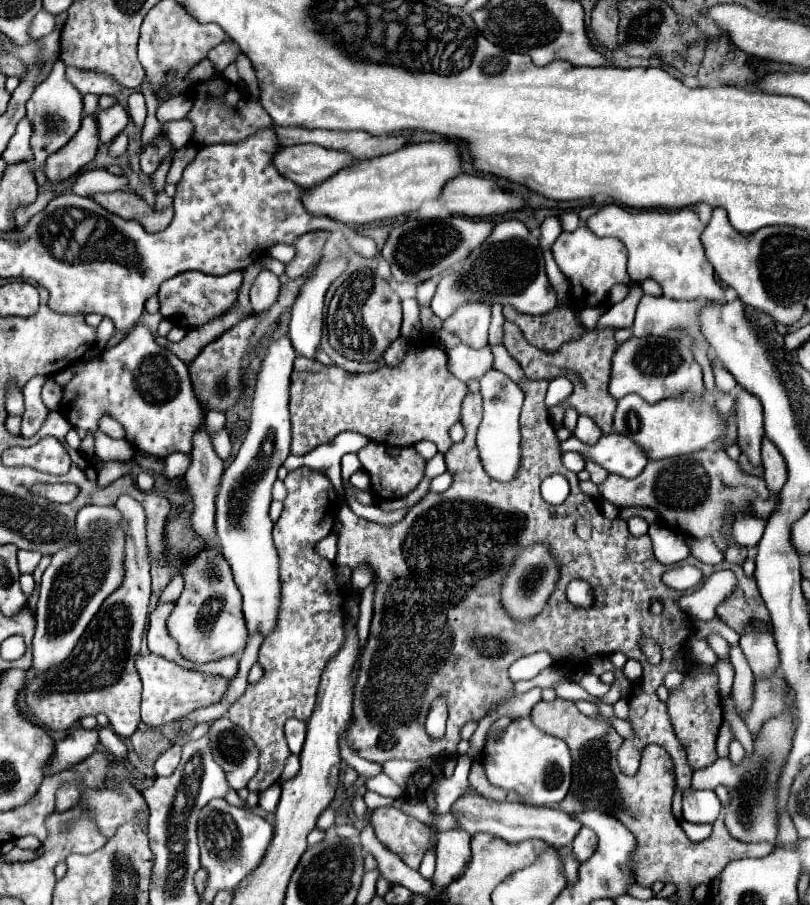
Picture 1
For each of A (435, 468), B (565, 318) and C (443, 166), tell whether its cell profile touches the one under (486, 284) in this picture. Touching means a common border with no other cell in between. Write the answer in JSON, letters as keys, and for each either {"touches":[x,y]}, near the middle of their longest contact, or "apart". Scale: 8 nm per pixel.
{"A":"apart","B":{"touches":[530,313]},"C":"apart"}

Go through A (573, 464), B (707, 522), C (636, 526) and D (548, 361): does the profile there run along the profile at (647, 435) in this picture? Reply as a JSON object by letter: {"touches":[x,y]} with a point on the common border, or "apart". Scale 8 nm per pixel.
{"A":"apart","B":{"touches":[680,455]},"C":"apart","D":{"touches":[613,415]}}

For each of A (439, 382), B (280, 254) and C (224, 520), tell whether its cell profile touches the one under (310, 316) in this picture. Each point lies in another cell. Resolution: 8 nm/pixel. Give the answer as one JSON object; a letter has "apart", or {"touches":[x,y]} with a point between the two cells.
{"A":{"touches":[306,357]},"B":"apart","C":{"touches":[292,345]}}

